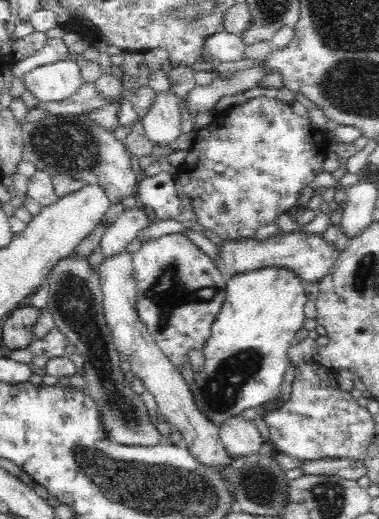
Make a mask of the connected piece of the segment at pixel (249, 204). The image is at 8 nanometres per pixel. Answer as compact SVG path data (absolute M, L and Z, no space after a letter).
M257 96L249 101L233 105L226 111L216 112L214 118L205 127L197 130L193 135L192 146L189 148L187 157L182 164L177 167L178 171L174 175L174 185L176 186L176 194L180 201L189 201L189 207L193 209L193 215L197 217L197 223L205 229L205 231L213 231L215 235L219 235L225 241L239 240L243 238L254 238L255 233L260 227L268 224L274 224L275 219L280 215L287 214L289 209L295 207L297 199L301 197L301 191L305 189L323 170L323 161L330 152L330 139L327 137L323 127L319 127L315 123L309 122L309 119L293 112L291 104L282 102L275 98L267 96Z

